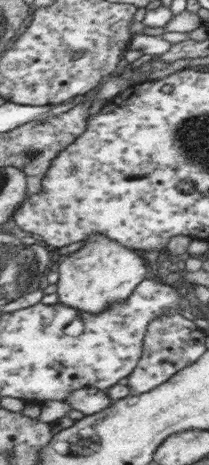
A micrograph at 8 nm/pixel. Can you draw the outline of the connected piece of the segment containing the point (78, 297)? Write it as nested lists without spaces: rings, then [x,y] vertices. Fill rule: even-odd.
[[[96,233],[82,242],[82,247],[58,265],[58,304],[99,315],[115,304],[124,304],[136,287],[146,279],[144,259],[122,243]]]

